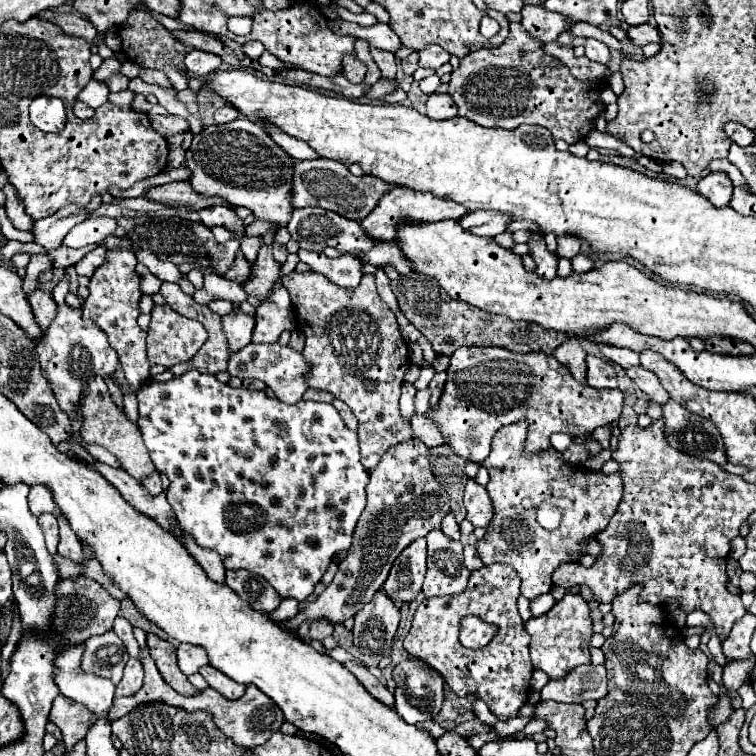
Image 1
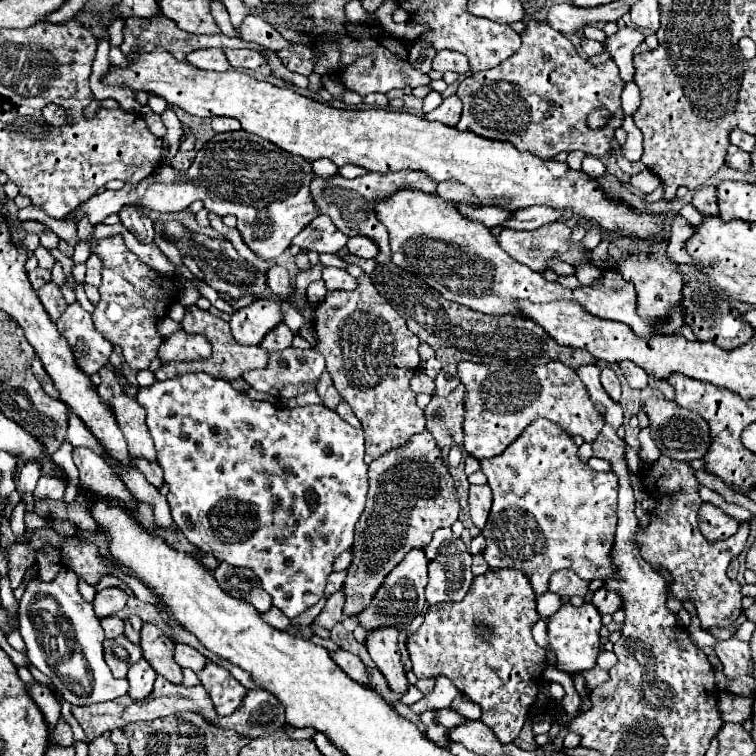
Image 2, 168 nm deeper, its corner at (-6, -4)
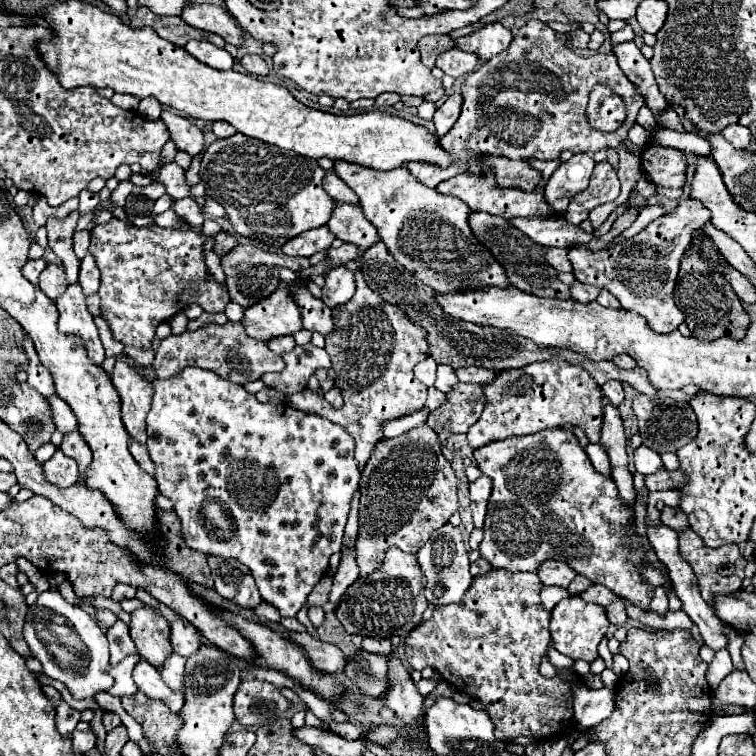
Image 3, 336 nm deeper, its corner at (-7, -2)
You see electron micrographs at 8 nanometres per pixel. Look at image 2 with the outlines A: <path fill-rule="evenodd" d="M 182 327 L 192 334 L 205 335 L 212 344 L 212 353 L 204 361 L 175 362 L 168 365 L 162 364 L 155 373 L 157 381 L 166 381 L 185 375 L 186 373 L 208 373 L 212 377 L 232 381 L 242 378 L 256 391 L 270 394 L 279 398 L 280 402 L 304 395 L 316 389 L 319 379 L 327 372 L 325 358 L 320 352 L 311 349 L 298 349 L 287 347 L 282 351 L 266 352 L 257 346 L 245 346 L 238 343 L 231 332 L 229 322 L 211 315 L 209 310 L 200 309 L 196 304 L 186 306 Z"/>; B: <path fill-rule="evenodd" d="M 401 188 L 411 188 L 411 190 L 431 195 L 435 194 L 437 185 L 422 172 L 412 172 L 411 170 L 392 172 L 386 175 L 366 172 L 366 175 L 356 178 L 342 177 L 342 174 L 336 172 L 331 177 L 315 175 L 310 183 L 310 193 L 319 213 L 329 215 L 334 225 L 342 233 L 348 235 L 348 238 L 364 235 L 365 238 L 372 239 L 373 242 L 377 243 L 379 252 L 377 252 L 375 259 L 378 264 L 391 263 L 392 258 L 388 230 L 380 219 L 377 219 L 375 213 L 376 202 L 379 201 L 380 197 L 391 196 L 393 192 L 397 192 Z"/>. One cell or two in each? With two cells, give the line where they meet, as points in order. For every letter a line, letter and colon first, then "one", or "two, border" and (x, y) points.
A: two, border (268, 352), (265, 366), (251, 368), (240, 376)
B: one

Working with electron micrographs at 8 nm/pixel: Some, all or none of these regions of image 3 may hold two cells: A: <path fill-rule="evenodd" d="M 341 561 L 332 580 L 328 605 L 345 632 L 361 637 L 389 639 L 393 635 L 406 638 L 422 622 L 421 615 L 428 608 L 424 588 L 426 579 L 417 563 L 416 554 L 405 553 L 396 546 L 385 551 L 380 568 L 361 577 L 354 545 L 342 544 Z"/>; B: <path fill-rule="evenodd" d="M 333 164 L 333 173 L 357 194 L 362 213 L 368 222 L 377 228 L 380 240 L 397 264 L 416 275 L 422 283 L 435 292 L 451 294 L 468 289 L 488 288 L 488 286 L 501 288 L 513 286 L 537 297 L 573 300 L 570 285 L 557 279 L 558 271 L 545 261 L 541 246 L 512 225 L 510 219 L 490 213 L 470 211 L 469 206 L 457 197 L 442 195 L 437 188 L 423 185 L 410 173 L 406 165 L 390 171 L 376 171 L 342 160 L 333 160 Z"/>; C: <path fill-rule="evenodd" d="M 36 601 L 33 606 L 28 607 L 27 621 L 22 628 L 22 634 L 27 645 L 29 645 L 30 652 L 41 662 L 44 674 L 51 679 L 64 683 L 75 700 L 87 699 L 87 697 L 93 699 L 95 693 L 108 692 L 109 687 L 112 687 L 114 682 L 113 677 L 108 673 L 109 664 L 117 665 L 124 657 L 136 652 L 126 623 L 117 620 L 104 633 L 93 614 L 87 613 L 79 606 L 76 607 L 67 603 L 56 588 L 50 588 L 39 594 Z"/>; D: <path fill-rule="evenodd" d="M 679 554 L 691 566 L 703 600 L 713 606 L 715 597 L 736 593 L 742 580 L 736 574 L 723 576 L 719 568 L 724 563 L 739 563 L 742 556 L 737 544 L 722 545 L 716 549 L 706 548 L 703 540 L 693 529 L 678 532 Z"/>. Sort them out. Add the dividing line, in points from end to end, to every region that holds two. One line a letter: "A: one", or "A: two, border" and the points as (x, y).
A: two, border (359, 575), (344, 591), (344, 594), (332, 609)
B: two, border (470, 211), (467, 222), (472, 234), (498, 262), (510, 285)
C: two, border (106, 633), (108, 648), (110, 663)
D: one

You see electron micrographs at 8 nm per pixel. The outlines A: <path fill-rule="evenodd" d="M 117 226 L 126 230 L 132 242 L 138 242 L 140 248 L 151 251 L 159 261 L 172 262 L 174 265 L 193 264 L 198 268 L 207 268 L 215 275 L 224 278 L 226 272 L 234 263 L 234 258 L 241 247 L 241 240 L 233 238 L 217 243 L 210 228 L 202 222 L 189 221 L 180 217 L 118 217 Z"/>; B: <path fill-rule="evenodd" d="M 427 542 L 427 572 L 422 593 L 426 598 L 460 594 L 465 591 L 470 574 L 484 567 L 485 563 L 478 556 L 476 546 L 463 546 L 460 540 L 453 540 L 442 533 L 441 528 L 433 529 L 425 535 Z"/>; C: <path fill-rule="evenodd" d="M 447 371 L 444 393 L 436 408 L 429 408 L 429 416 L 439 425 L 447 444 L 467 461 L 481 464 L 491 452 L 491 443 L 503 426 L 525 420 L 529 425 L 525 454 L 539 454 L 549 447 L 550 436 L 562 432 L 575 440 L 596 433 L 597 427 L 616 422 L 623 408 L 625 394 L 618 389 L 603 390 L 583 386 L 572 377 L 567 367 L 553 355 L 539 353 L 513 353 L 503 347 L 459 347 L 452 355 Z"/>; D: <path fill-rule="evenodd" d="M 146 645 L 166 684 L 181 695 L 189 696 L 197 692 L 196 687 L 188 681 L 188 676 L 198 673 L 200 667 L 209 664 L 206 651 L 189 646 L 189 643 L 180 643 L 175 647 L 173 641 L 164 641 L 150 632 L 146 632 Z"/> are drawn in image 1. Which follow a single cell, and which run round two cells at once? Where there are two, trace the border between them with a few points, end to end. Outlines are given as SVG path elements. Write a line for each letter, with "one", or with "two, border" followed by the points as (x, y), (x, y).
A: one
B: two, border (463, 546), (463, 563), (471, 571)
C: one
D: two, border (177, 647), (174, 652), (177, 667), (187, 676)

